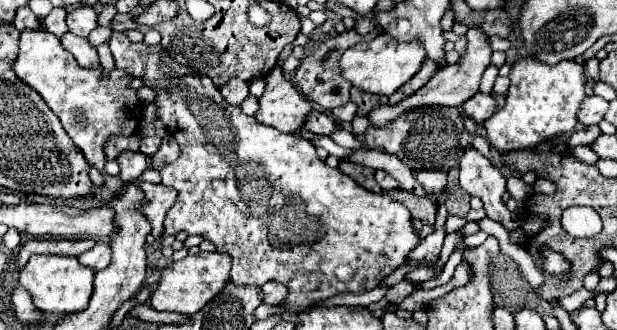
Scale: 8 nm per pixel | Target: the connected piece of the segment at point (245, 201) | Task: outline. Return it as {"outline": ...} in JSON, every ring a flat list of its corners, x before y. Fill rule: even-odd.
{"outline":[[113,31,109,48,117,70,123,70,131,78,141,78,145,86,157,92,153,100,157,118,181,146,181,156,159,168,163,184,179,192,177,202,167,212,165,234,175,236,185,230,187,234,199,234,211,240,217,252,231,256,231,280,235,284,261,286,269,280,281,282,289,292,279,308,285,308,283,312,297,312,343,292,373,290,381,278,399,268,405,256,417,246,419,236,411,226,409,210,401,202,385,194,369,194,339,168,325,166,307,140,277,132,277,128,259,124,253,116,243,114,239,106,231,106,221,96,209,76,189,72,171,58,161,44,135,44,127,40,125,34]]}

